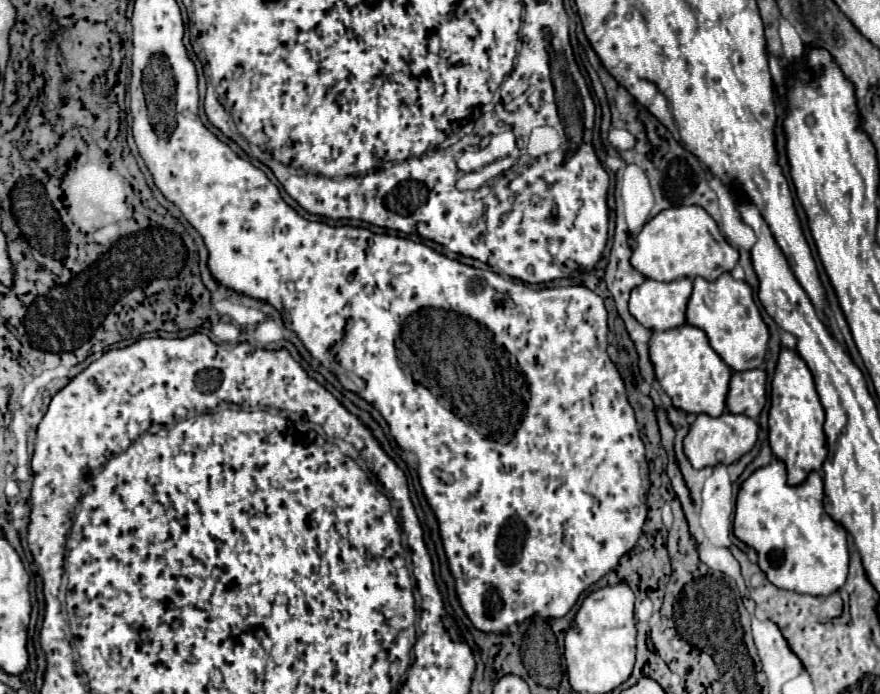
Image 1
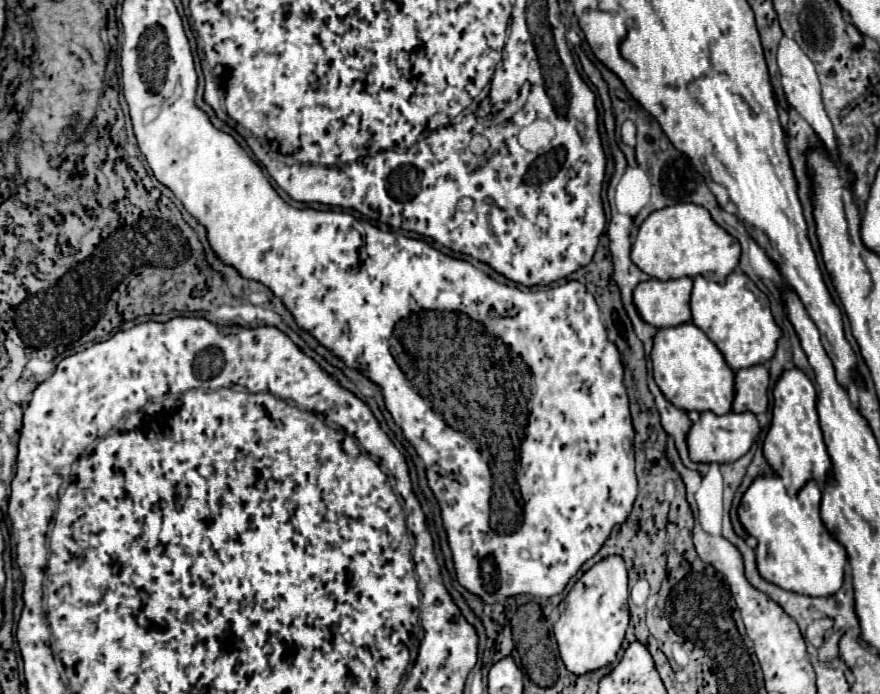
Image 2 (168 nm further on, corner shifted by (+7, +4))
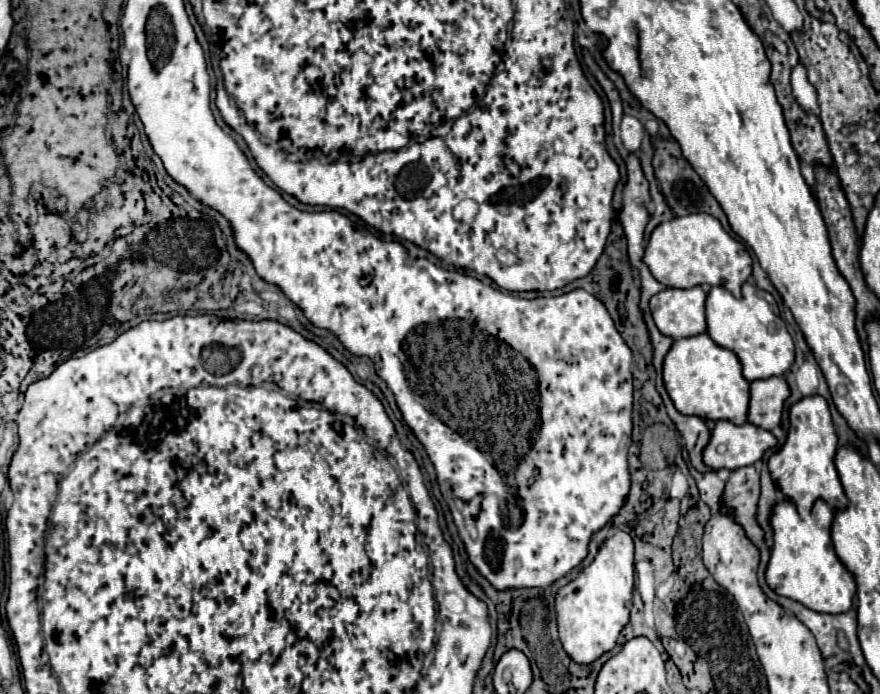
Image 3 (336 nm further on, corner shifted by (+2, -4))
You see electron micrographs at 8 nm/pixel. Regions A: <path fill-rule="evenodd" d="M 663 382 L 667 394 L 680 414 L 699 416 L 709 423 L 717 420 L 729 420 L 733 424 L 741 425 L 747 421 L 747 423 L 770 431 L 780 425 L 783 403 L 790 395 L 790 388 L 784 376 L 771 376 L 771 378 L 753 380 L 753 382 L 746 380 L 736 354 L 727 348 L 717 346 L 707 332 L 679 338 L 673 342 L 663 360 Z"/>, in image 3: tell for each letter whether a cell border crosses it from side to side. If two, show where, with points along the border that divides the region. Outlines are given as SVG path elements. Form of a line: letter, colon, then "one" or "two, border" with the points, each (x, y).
A: two, border (750, 382), (747, 401), (746, 420)

